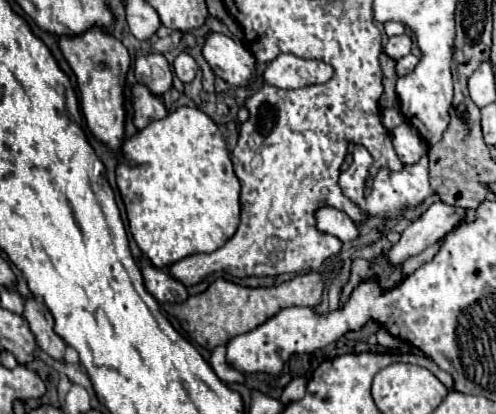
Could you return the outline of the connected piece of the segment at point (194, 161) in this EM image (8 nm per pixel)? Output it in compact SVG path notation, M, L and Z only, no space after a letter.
M181 106L169 112L163 120L151 122L147 128L125 138L115 174L127 210L129 230L141 252L157 268L167 268L197 252L217 250L239 226L241 186L231 166L227 142L217 124L199 108Z

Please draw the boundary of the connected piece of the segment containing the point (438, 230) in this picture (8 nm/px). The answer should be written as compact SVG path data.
M433 202L417 220L413 220L401 234L401 240L391 246L389 258L395 266L401 266L409 256L421 254L427 246L435 244L451 228L465 218L461 206L449 206L445 202Z

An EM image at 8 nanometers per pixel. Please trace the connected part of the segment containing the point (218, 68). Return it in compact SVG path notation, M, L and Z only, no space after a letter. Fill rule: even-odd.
M223 34L205 38L203 56L213 72L231 86L249 86L255 82L255 58L243 44Z

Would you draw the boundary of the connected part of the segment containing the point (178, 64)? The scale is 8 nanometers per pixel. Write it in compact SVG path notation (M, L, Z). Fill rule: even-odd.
M185 52L175 58L173 68L175 68L177 78L179 78L183 84L189 84L189 82L195 78L195 74L197 74L197 62L195 62L189 54L185 54Z

